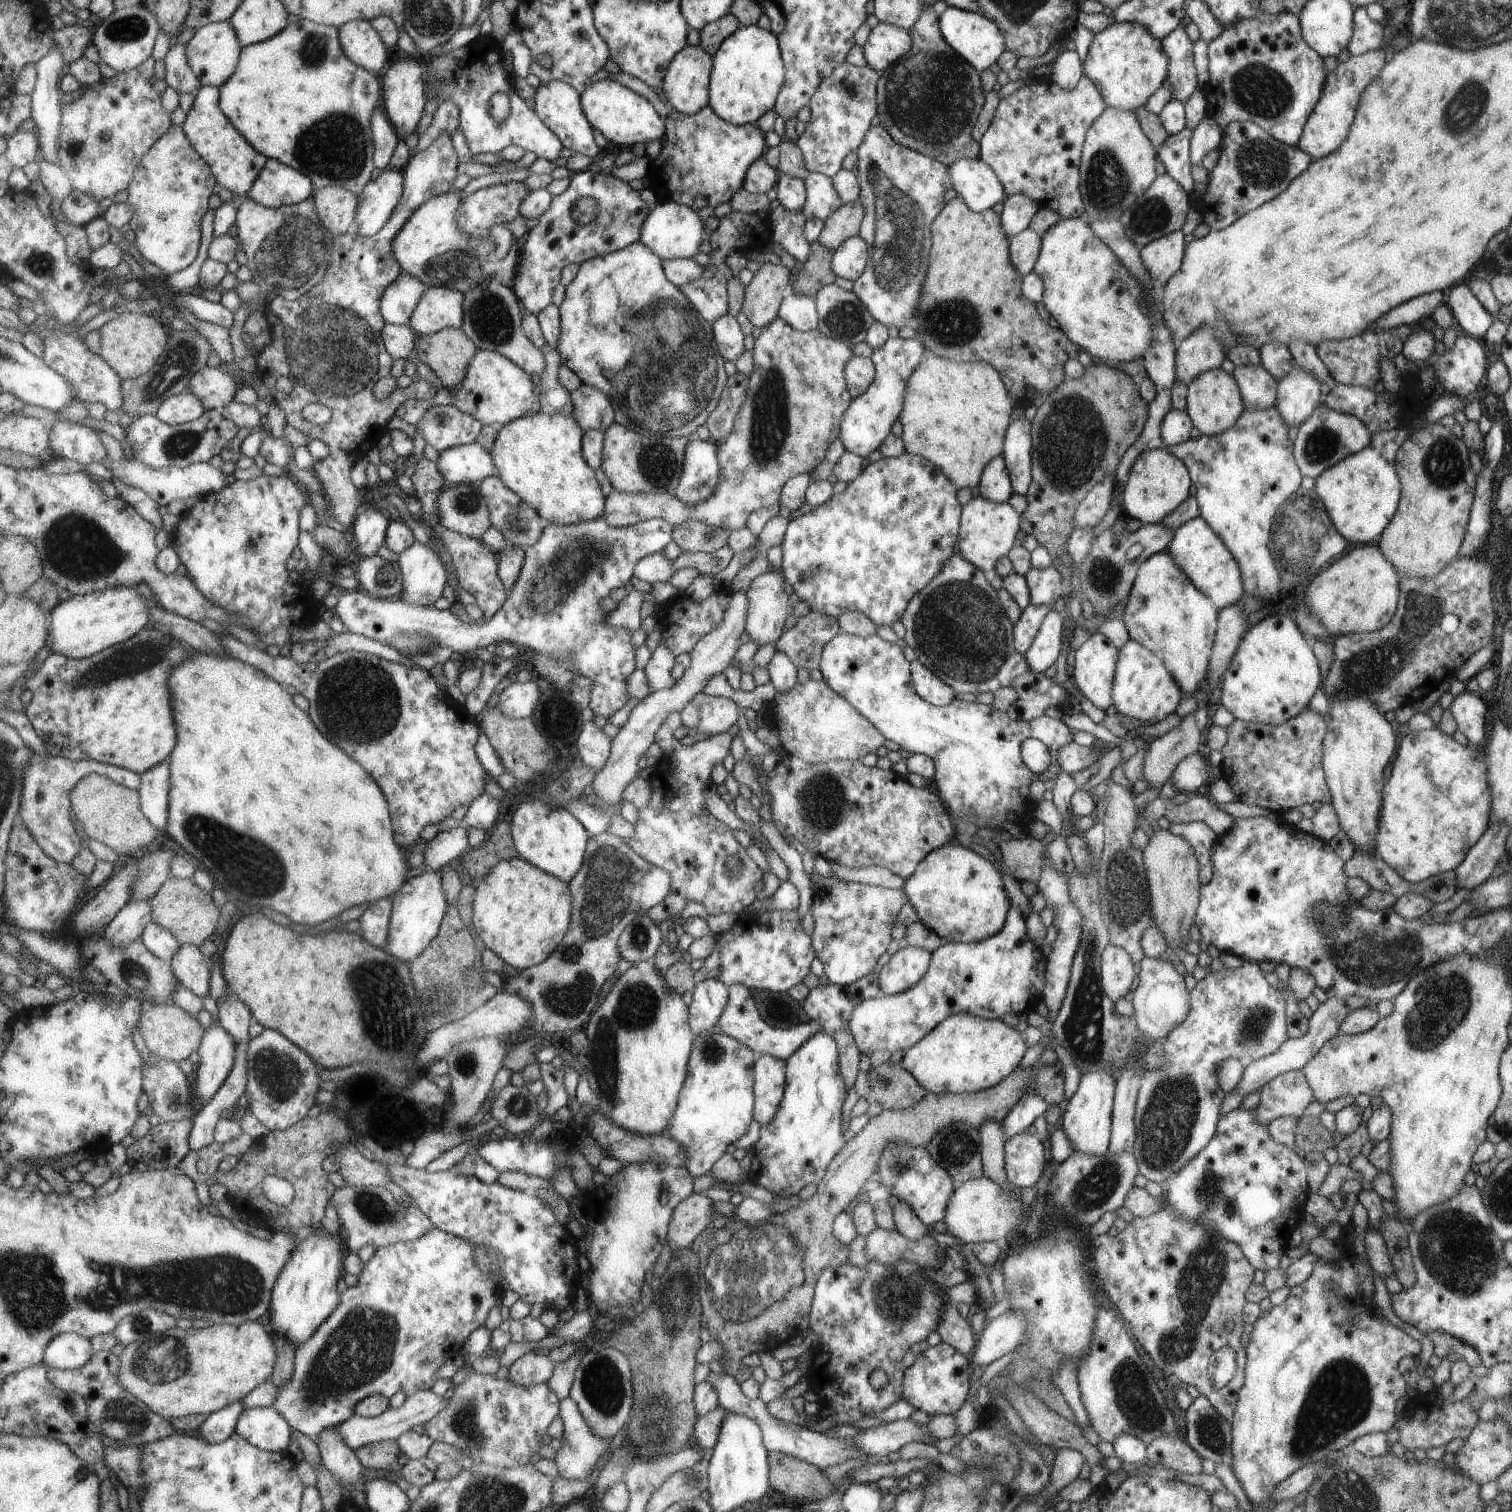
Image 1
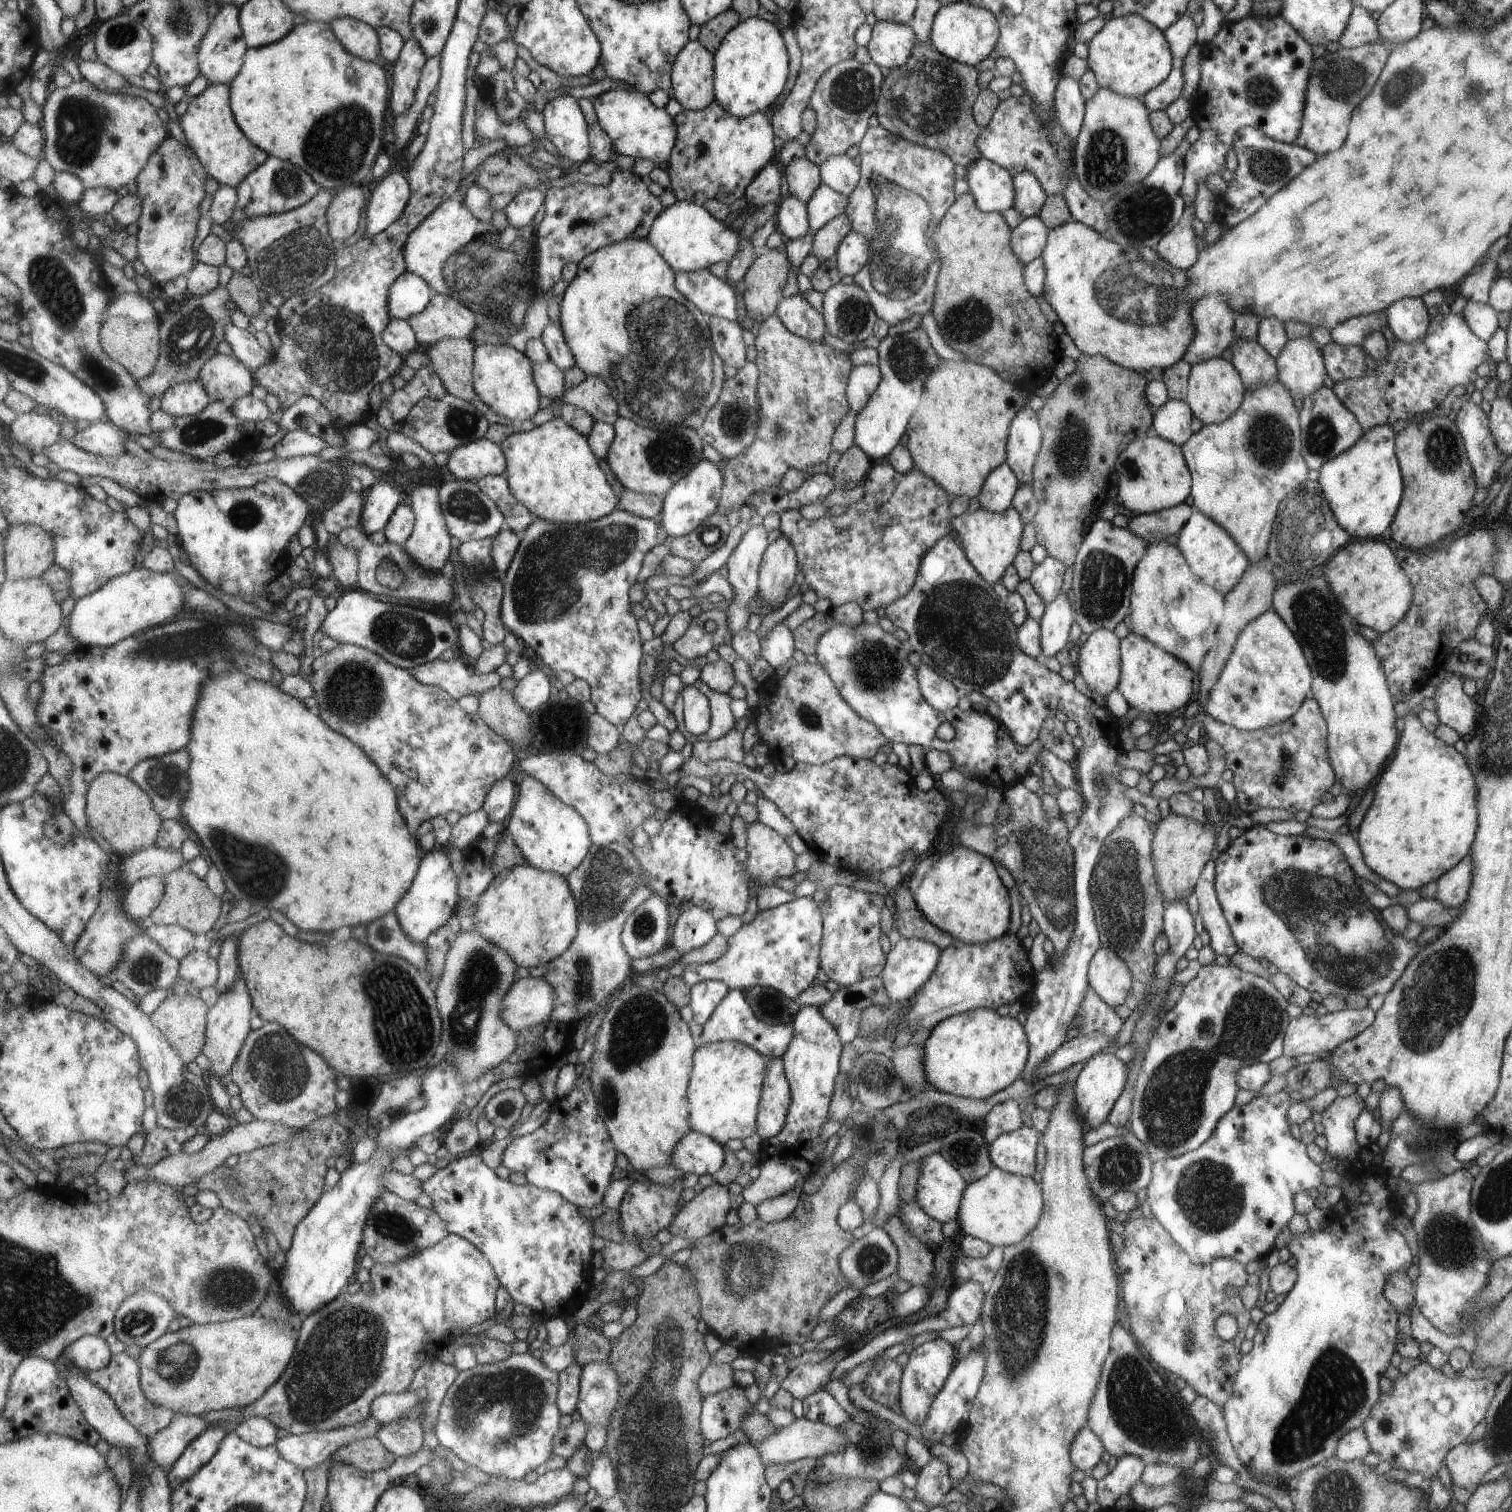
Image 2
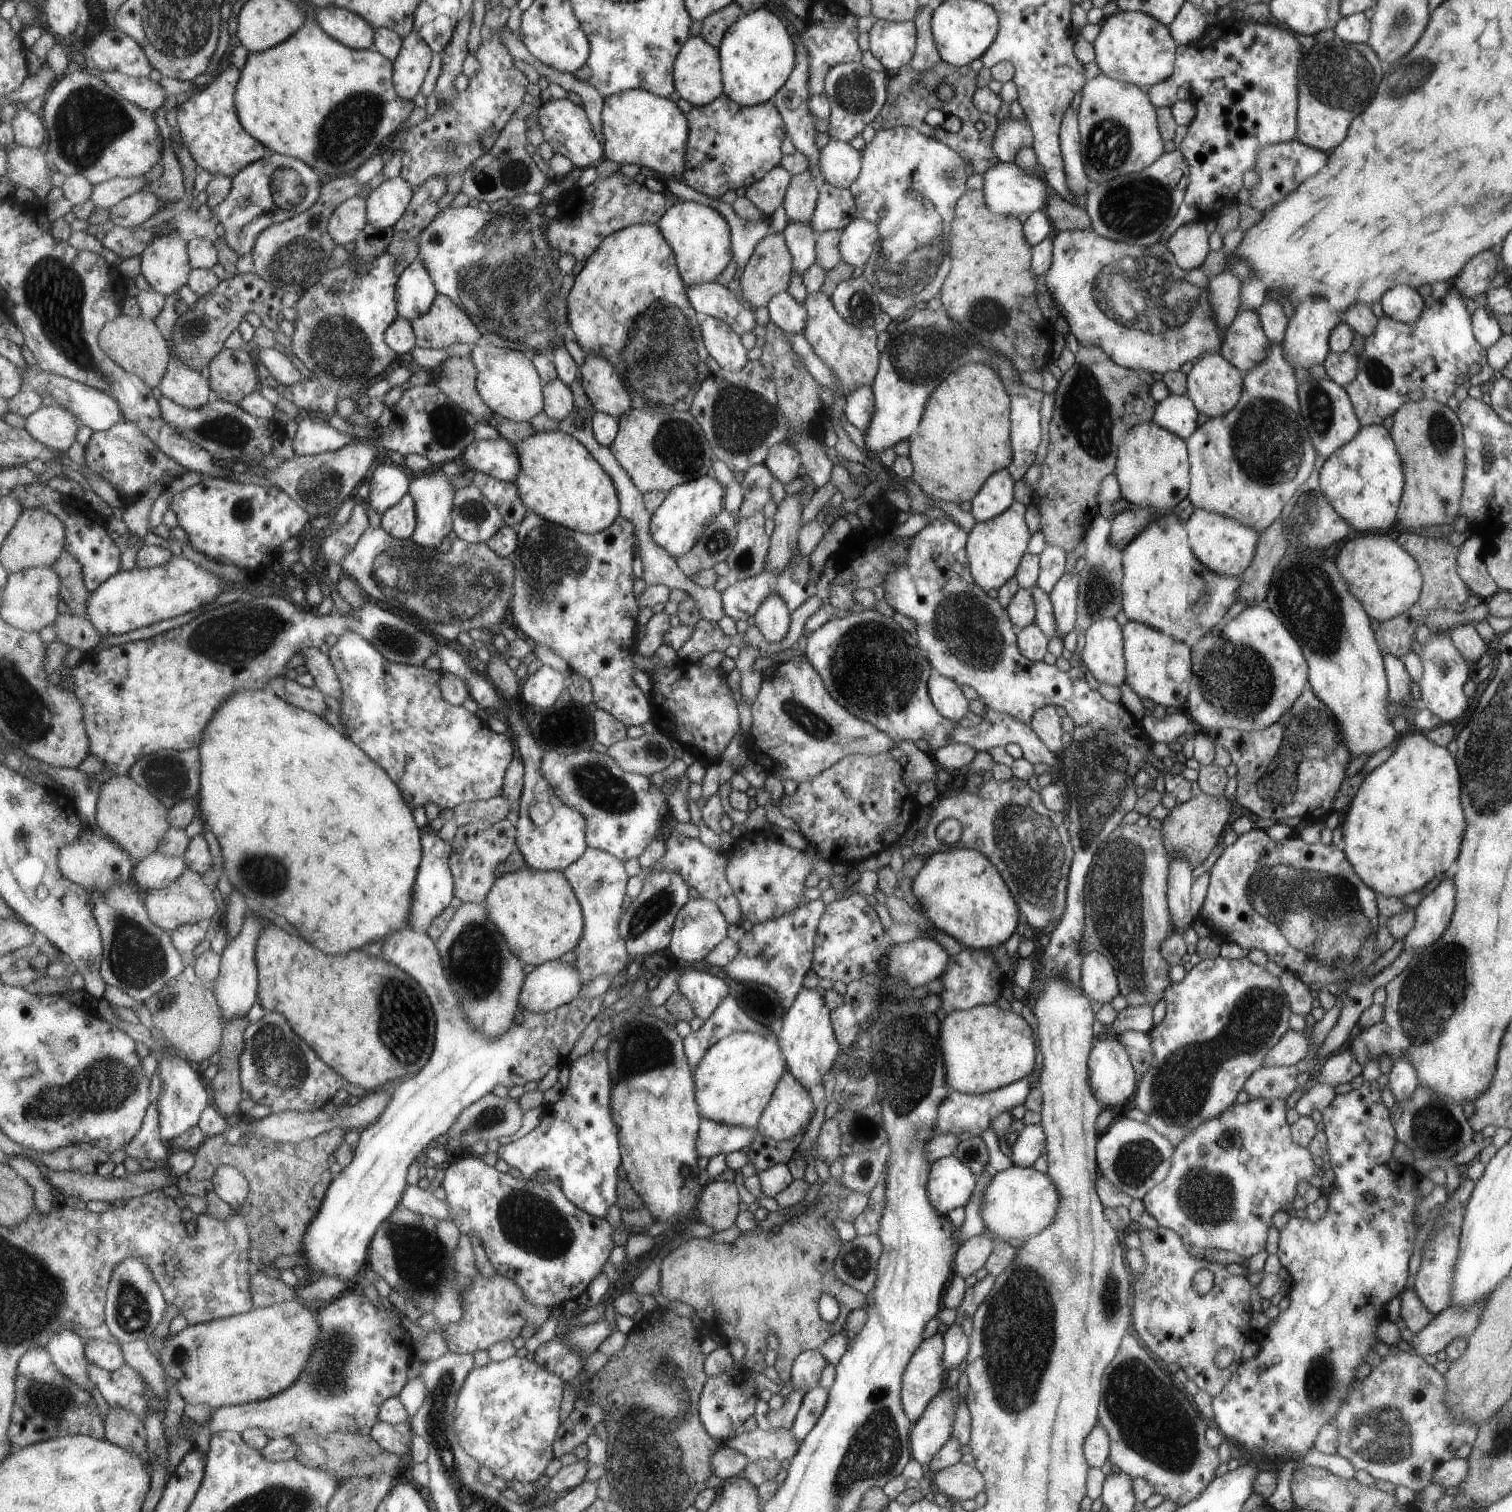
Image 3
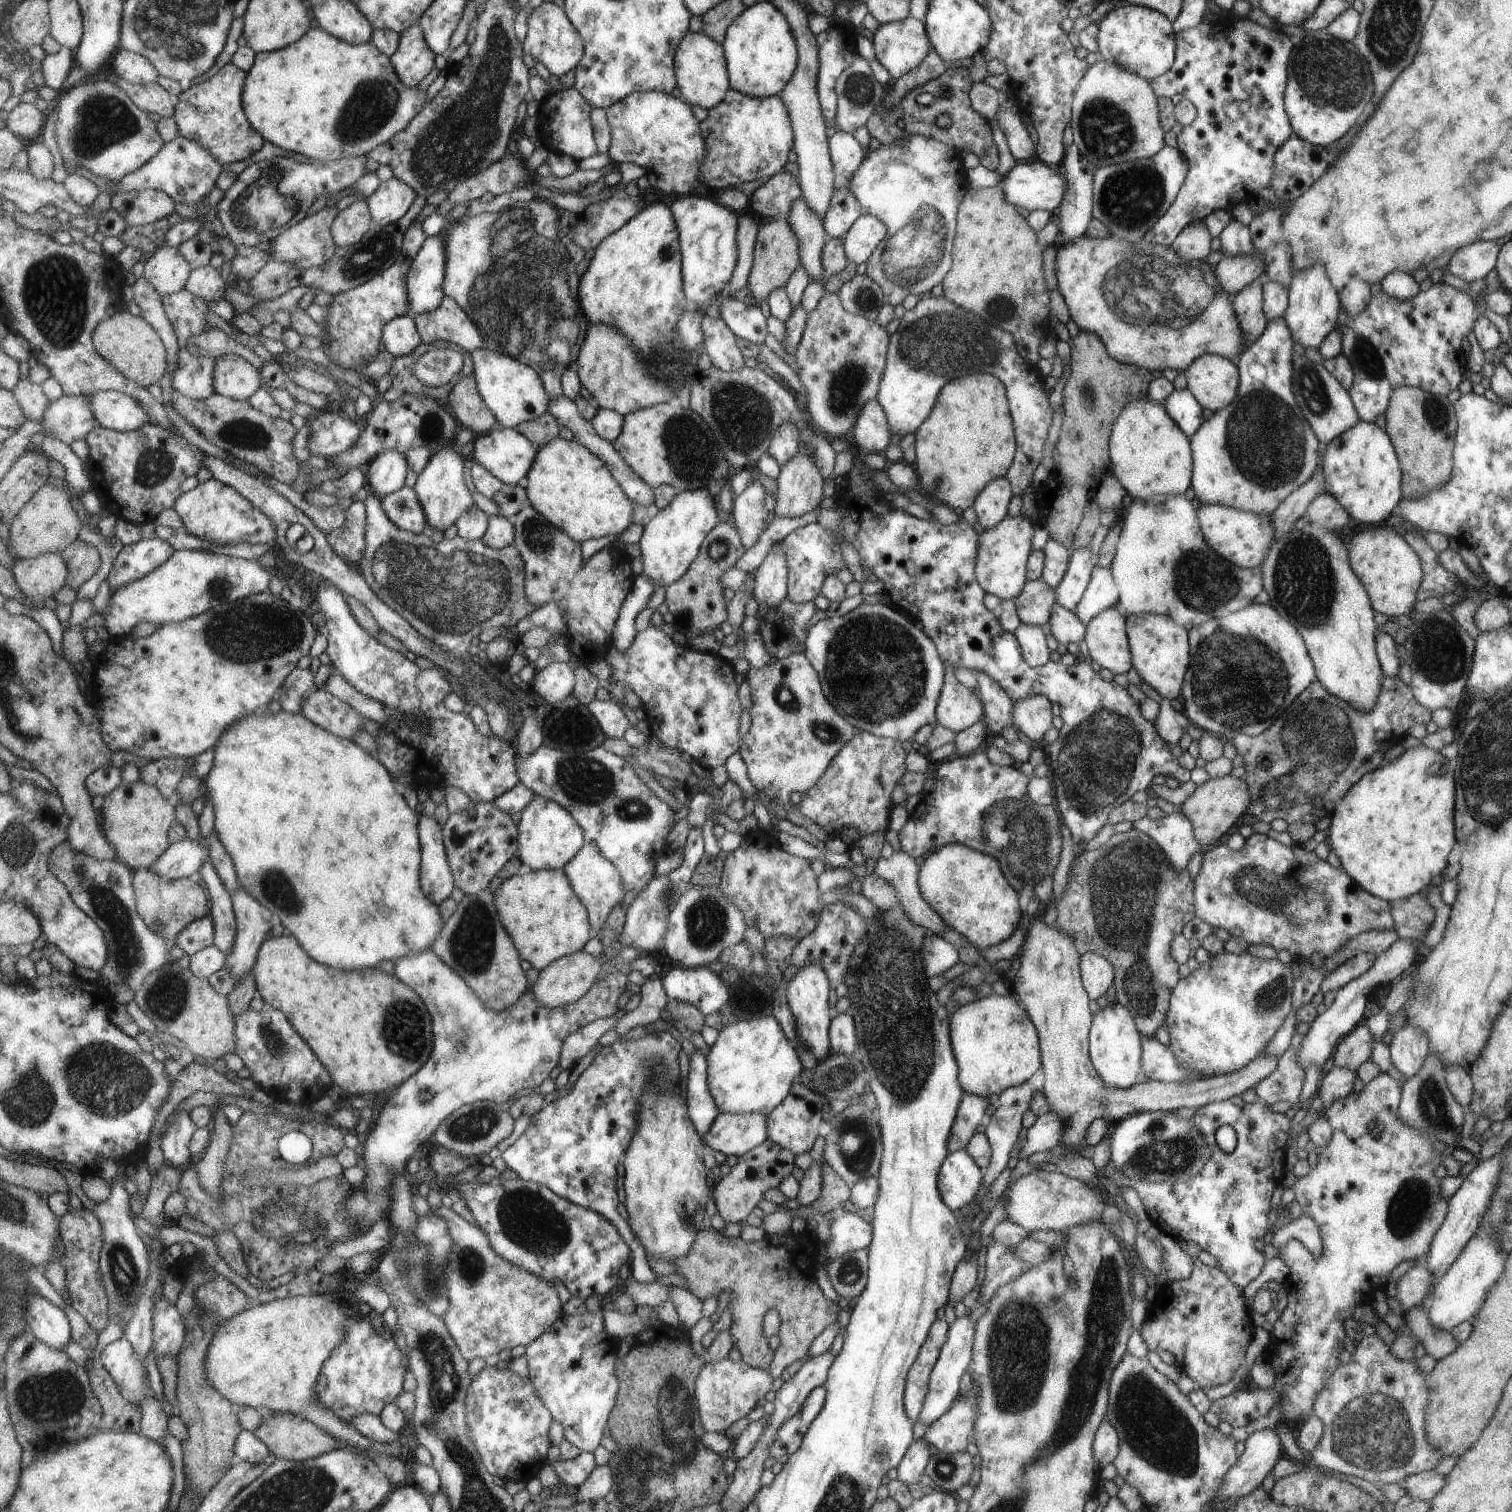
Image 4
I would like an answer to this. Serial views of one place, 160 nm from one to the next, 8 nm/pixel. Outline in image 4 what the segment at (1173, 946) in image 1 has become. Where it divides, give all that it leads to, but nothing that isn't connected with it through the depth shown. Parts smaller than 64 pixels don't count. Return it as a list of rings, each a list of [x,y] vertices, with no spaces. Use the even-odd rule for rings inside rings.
[[[1227,774],[1226,776],[1219,776],[1219,778],[1208,779],[1204,784],[1197,786],[1193,794],[1178,808],[1179,812],[1191,822],[1197,845],[1201,850],[1205,850],[1207,847],[1211,847],[1211,844],[1215,844],[1225,830],[1229,830],[1229,826],[1235,822],[1235,818],[1241,812],[1247,810],[1250,802],[1251,794],[1247,782]]]

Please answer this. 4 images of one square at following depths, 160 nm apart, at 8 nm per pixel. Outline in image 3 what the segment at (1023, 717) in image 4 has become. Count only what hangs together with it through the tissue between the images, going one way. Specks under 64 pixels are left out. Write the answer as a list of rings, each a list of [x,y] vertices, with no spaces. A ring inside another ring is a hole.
[[[1049,705],[1037,710],[1030,718],[1029,726],[1036,737],[1053,753],[1060,756],[1064,751],[1061,743],[1059,716],[1055,713],[1055,707]]]

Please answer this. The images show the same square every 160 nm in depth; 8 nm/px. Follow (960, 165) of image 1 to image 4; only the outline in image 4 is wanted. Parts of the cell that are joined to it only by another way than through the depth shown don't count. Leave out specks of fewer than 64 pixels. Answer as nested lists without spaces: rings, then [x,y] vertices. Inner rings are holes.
[[[1032,159],[1016,162],[1009,172],[1001,176],[998,186],[1003,192],[1003,200],[1007,200],[1011,206],[1028,211],[1043,210],[1051,213],[1062,202],[1063,194],[1067,190],[1067,180],[1063,178],[1060,168]]]

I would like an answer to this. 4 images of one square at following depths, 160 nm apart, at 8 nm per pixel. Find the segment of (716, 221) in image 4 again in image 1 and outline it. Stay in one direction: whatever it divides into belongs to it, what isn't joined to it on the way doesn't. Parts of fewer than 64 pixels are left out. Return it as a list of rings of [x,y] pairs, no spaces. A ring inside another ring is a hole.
[[[658,201],[651,210],[647,222],[643,224],[643,232],[640,242],[649,246],[651,250],[665,260],[692,259],[699,254],[702,241],[710,233],[704,231],[704,222],[690,207],[677,202]]]

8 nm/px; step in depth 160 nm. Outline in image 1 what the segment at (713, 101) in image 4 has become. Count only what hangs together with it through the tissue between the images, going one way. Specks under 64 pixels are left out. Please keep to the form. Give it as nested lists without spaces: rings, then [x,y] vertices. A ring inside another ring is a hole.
[[[700,45],[685,46],[677,54],[662,88],[671,109],[693,115],[708,106],[712,66],[713,59]]]

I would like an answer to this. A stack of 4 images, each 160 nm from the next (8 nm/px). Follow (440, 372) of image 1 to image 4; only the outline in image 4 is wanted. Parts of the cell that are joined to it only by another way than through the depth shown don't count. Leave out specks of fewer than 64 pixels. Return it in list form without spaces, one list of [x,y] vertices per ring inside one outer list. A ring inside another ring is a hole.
[[[471,374],[451,392],[449,407],[461,427],[468,428],[477,437],[489,434],[493,426],[497,426],[497,416],[487,407],[478,390],[478,383],[474,374]]]

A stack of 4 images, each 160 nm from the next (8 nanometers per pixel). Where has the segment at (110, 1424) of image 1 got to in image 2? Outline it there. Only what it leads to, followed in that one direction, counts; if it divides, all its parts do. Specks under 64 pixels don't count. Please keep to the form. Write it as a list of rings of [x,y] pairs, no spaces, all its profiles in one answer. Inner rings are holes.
[[[116,1354],[111,1359],[109,1366],[96,1371],[85,1371],[84,1376],[92,1383],[99,1385],[105,1392],[108,1392],[121,1414],[148,1439],[155,1438],[158,1432],[166,1429],[173,1422],[176,1415],[175,1411],[167,1407],[156,1407],[149,1402],[141,1386],[140,1364],[137,1359],[131,1358],[129,1354]]]

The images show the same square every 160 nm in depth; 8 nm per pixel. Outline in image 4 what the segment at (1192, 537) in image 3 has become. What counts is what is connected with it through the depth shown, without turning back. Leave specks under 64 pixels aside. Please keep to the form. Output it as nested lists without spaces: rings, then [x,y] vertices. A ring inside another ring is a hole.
[[[1201,503],[1198,516],[1203,538],[1219,556],[1241,568],[1262,565],[1263,558],[1266,557],[1266,552],[1275,538],[1275,528],[1269,514],[1253,514],[1219,504]]]

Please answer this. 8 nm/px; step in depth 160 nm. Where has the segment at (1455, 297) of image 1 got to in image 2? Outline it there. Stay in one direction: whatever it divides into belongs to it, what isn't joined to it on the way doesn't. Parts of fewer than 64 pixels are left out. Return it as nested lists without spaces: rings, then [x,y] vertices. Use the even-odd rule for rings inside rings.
[[[1466,301],[1460,314],[1473,333],[1485,342],[1498,327],[1497,312],[1488,303]]]

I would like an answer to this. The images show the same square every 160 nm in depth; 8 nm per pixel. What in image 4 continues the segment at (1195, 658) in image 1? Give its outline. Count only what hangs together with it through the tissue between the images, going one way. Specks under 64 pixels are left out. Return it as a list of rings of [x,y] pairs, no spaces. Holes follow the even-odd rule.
[[[1153,494],[1149,498],[1133,496],[1129,506],[1118,513],[1119,535],[1110,572],[1118,592],[1116,604],[1128,615],[1150,613],[1169,616],[1189,632],[1205,620],[1226,617],[1245,608],[1262,590],[1260,566],[1241,568],[1219,556],[1203,538],[1197,516],[1193,504],[1183,494]]]

